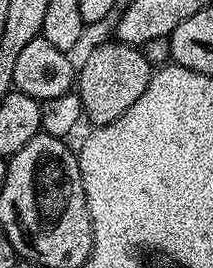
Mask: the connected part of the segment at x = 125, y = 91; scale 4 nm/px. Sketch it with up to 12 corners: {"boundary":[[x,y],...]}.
{"boundary":[[108,40],[75,78],[94,127],[143,96],[154,67],[136,46]]}

